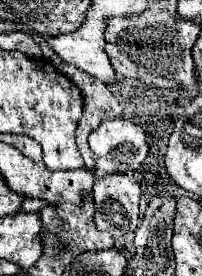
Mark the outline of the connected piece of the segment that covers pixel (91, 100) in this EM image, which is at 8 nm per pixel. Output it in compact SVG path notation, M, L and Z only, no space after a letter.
M33 34L35 42L41 46L41 52L43 52L43 58L47 62L51 62L57 70L61 70L61 74L67 74L81 90L83 94L83 116L79 120L75 133L75 140L83 160L85 160L85 166L91 168L93 166L93 158L91 158L91 150L89 150L89 144L87 144L87 136L99 128L101 122L105 120L111 120L111 118L117 118L123 114L121 110L121 104L117 102L117 98L111 94L111 90L99 82L99 80L93 80L91 76L75 70L73 66L67 66L45 42L41 36Z

